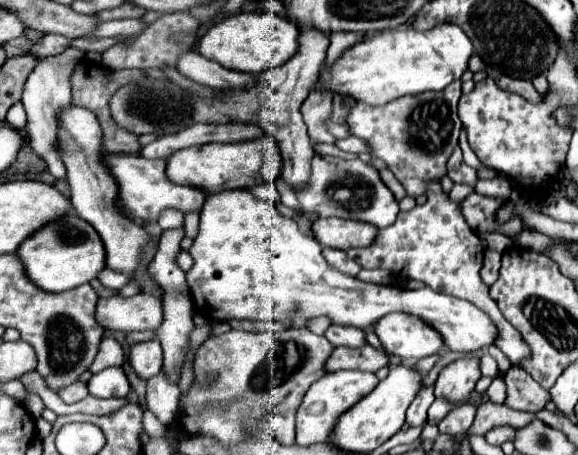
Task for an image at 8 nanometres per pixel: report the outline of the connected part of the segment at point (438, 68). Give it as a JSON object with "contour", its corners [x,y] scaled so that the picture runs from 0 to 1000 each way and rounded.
{"contour":[[[756,55],[742,73],[673,64],[597,108],[573,147],[555,152],[542,196],[559,191],[635,231],[666,231],[701,209],[766,200],[777,182],[798,174],[815,121],[818,95],[791,55]]]}

